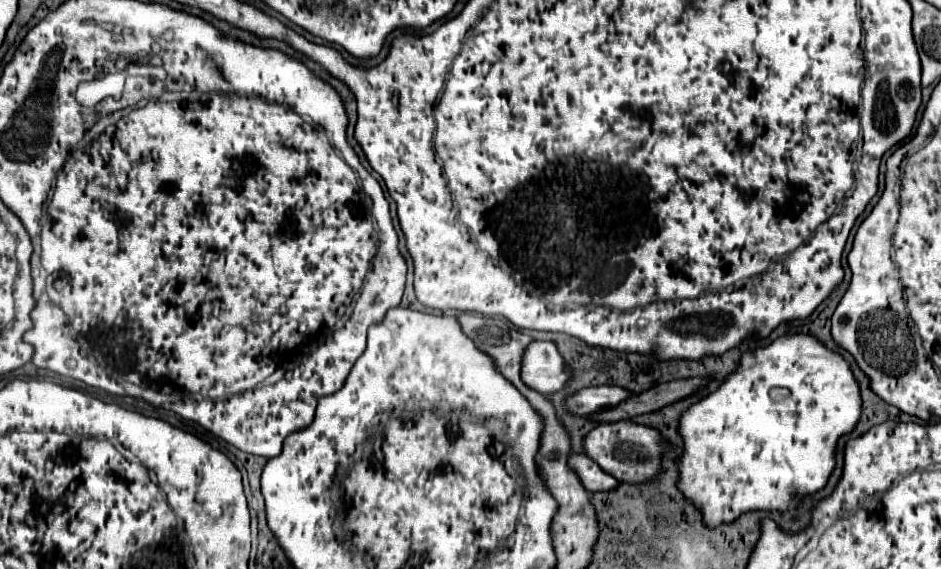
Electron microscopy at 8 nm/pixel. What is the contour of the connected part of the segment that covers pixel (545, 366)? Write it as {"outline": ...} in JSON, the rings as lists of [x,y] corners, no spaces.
{"outline":[[[534,340],[522,354],[520,378],[528,388],[550,394],[568,382],[570,372],[552,342]]]}

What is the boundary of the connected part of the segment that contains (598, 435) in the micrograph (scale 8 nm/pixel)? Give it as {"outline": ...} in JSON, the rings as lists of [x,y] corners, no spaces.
{"outline":[[[620,420],[612,424],[598,424],[596,428],[592,428],[584,436],[584,452],[618,482],[640,482],[640,478],[652,478],[658,472],[662,444],[660,434],[654,428],[640,426],[630,420]]]}

